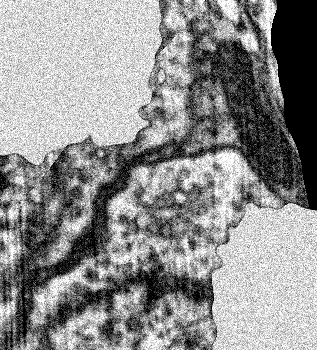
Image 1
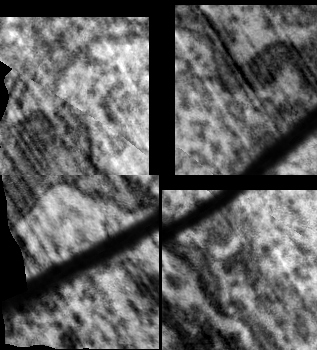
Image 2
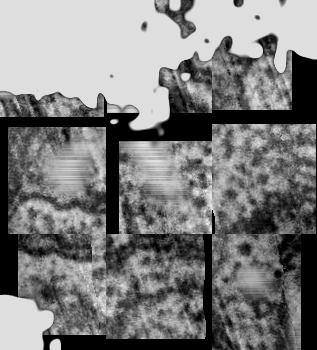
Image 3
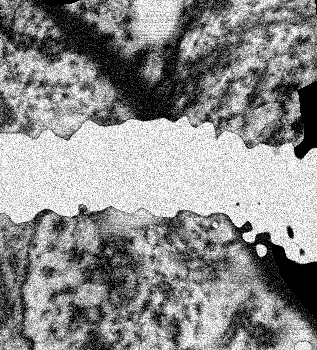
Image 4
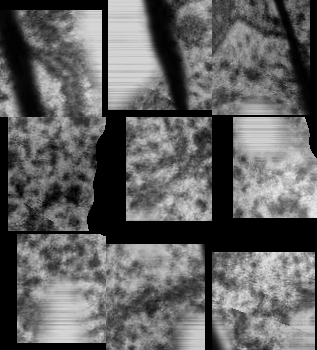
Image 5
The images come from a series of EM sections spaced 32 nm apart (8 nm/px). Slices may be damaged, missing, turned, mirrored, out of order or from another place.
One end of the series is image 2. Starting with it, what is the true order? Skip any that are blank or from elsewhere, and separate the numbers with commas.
2, 3, 1, 5, 4

